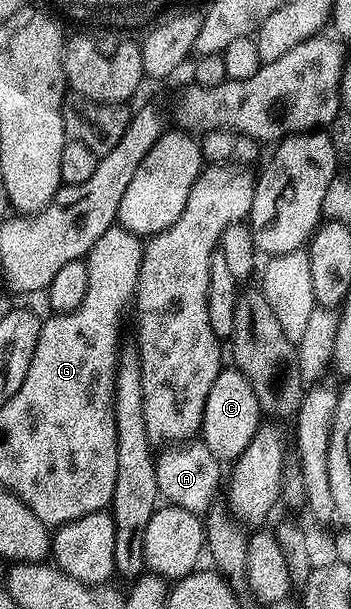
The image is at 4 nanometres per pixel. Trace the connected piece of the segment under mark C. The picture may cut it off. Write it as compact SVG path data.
M225 368L219 376L215 376L215 384L211 384L211 392L207 392L207 408L201 421L200 441L222 464L236 462L238 456L251 444L251 436L255 436L257 427L262 425L261 405L247 380L235 368Z

